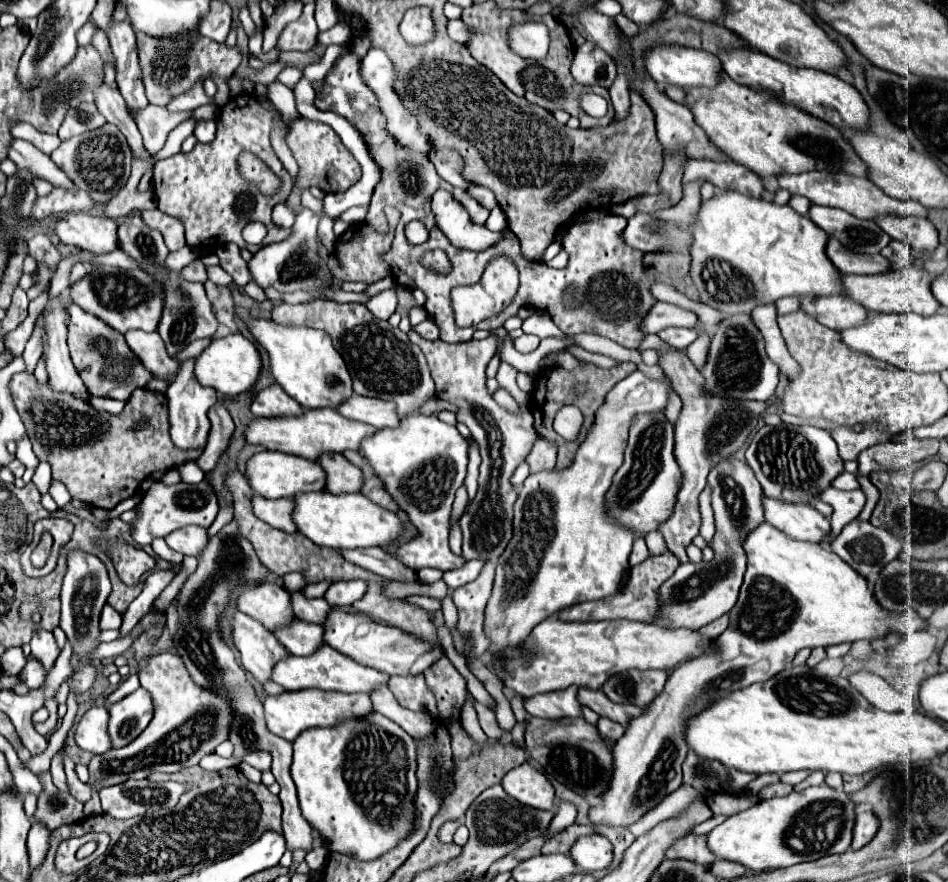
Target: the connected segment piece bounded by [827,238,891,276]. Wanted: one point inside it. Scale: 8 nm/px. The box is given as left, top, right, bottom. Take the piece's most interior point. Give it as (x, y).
(845, 261)

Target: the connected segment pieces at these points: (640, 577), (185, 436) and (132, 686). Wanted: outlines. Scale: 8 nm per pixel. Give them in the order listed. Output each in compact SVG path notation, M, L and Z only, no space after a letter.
M665 552L659 556L649 556L645 562L631 568L631 576L627 584L615 596L595 602L575 604L557 614L559 620L565 622L599 622L599 620L639 620L639 622L657 622L659 620L659 586L673 576L681 562L673 556L673 552Z
M187 358L183 362L179 362L179 374L175 376L173 384L169 384L167 388L167 400L169 400L169 422L171 422L171 438L175 442L177 448L181 450L189 450L189 448L201 448L207 444L207 434L209 434L209 418L207 418L207 410L217 402L217 394L213 388L201 386L195 372L195 358Z
M131 674L127 680L123 680L123 682L119 684L119 688L117 688L113 694L109 694L109 696L107 696L105 704L107 704L107 706L111 706L111 704L119 702L121 698L125 698L127 694L135 692L137 688L139 688L139 678L137 678L137 674Z

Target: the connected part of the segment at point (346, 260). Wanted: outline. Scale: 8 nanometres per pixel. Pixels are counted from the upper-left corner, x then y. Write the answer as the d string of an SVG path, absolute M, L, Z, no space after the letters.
M390 209L388 213L386 213L386 216L389 224L389 230L386 234L377 234L377 232L373 232L371 228L367 228L365 224L357 224L357 226L349 228L349 230L337 240L335 256L339 258L341 266L339 266L339 268L333 268L333 276L335 276L335 278L373 284L373 282L377 282L377 280L381 280L383 276L389 274L389 264L387 264L385 260L381 260L381 254L391 248L391 242L393 242L394 232L401 214L398 210Z

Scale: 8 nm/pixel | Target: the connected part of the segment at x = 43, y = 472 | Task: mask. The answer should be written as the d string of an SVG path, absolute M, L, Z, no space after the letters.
M41 462L39 466L37 466L37 472L35 472L35 476L33 476L33 484L37 486L37 490L41 492L41 494L47 494L49 492L49 488L51 488L51 466L47 464L47 462Z

